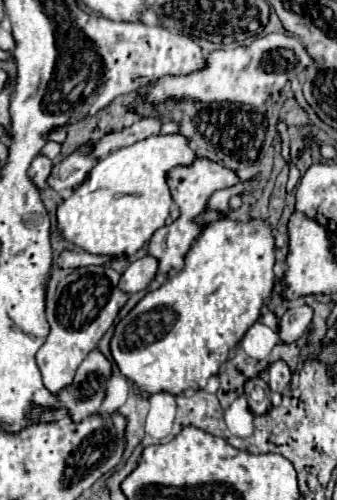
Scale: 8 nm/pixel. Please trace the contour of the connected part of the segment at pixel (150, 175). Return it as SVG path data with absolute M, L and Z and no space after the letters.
M158 134L114 150L98 160L88 178L58 206L60 236L96 256L134 256L170 214L172 196L166 174L174 166L190 166L194 156L182 134Z

